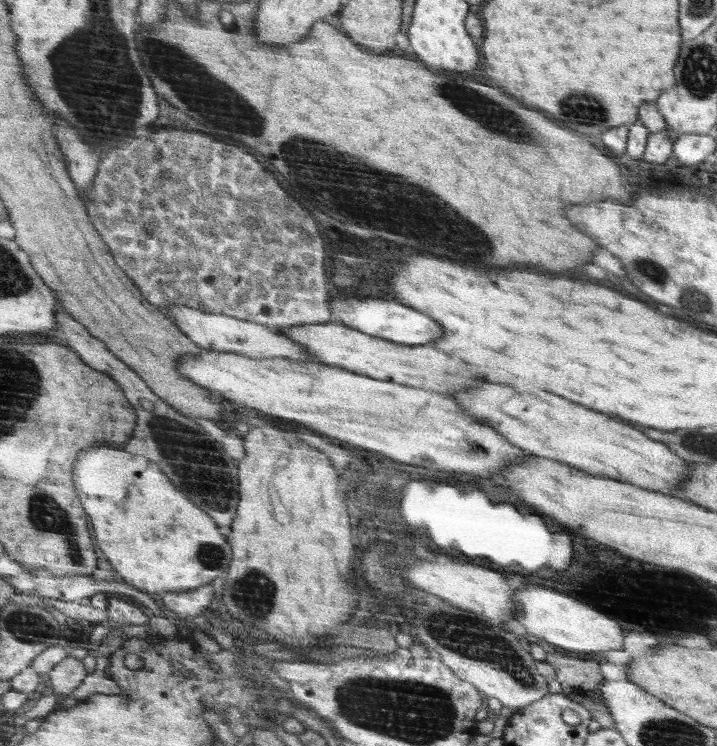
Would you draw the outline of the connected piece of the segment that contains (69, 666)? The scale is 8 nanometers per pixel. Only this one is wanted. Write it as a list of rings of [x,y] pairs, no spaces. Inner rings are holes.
[[[68,655],[62,663],[58,663],[49,672],[51,692],[66,698],[82,684],[87,674],[82,661]]]

